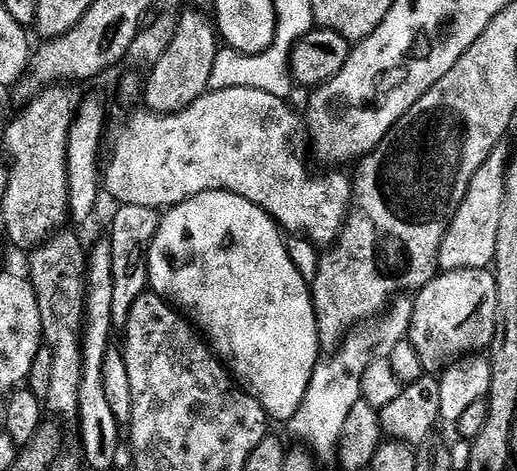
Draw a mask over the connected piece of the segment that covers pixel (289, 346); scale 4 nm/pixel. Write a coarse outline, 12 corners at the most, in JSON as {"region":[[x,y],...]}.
{"region":[[223,189],[160,218],[148,288],[274,422],[321,341],[277,222]]}

